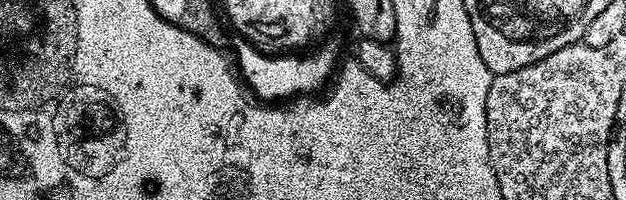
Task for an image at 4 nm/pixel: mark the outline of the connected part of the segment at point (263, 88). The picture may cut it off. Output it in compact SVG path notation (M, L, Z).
M335 39L327 40L311 57L295 57L299 55L282 54L276 55L260 51L250 42L236 40L235 53L239 59L237 67L246 83L260 96L263 101L269 99L293 99L320 92L336 72L342 58L342 45Z

